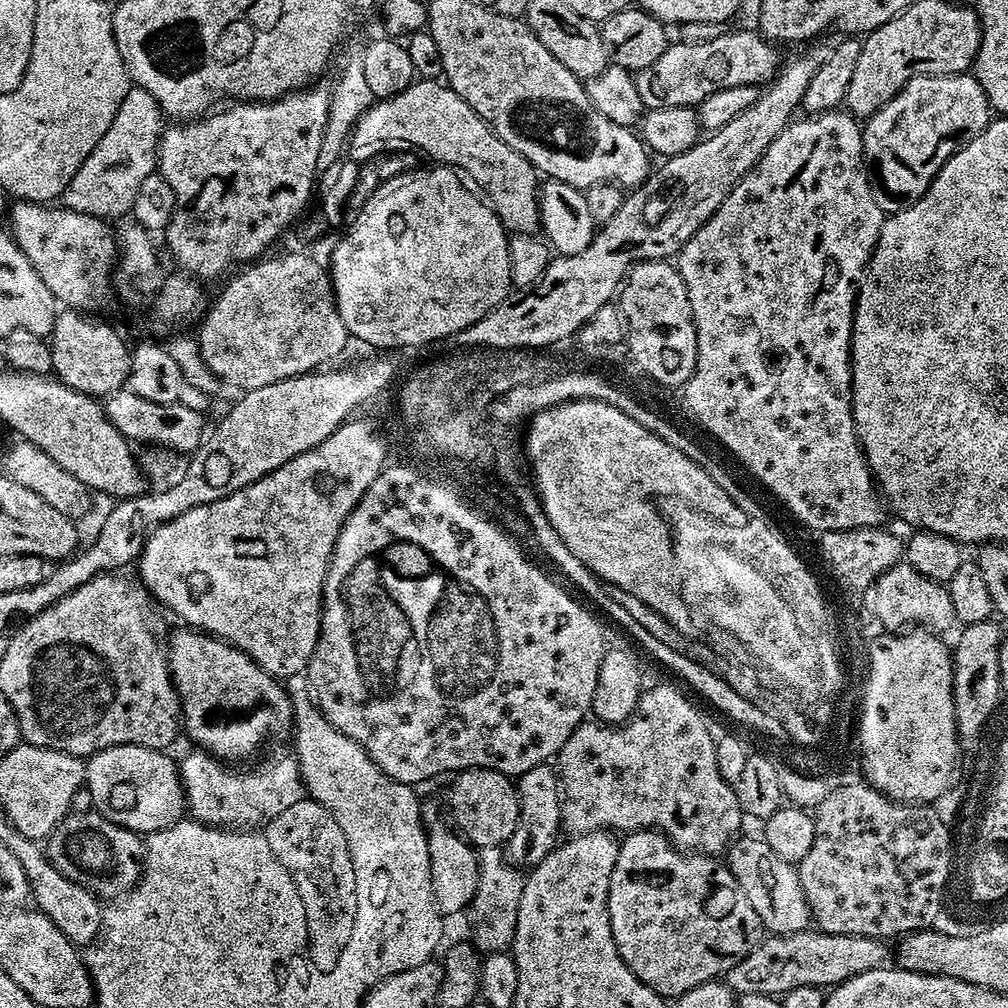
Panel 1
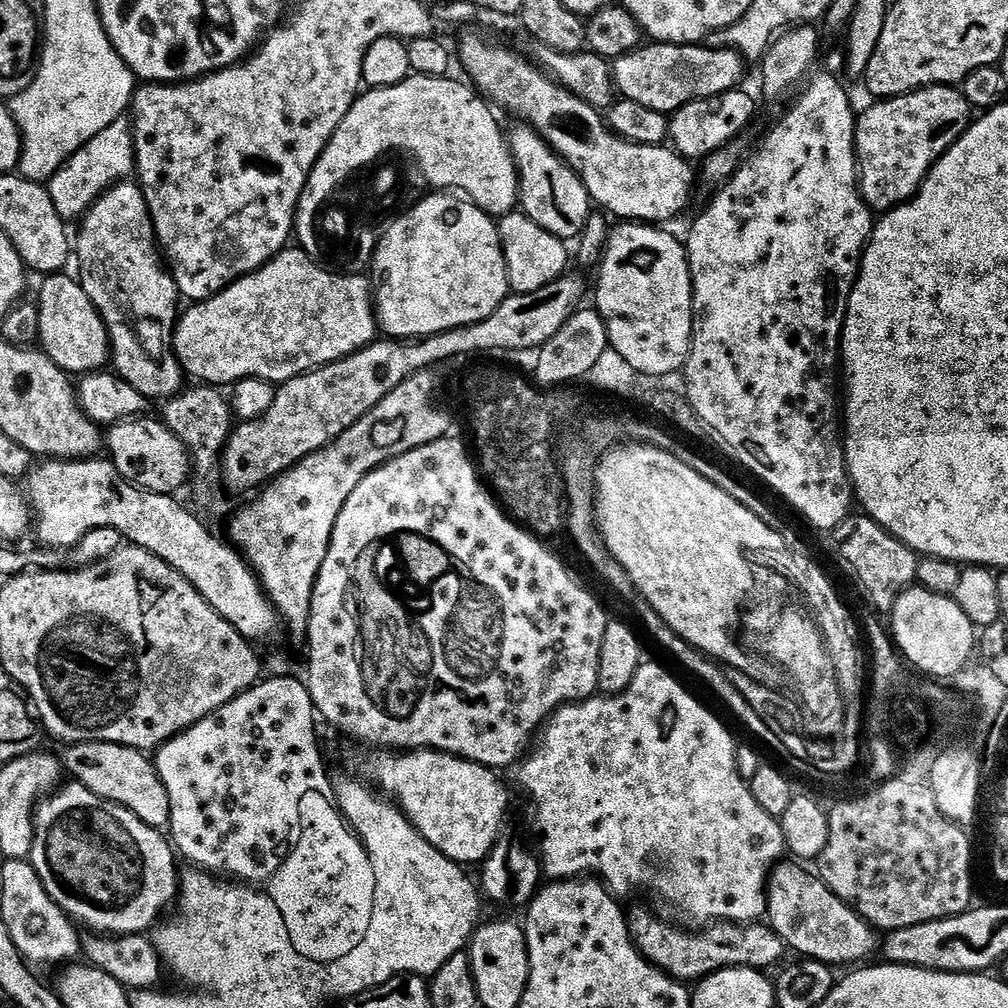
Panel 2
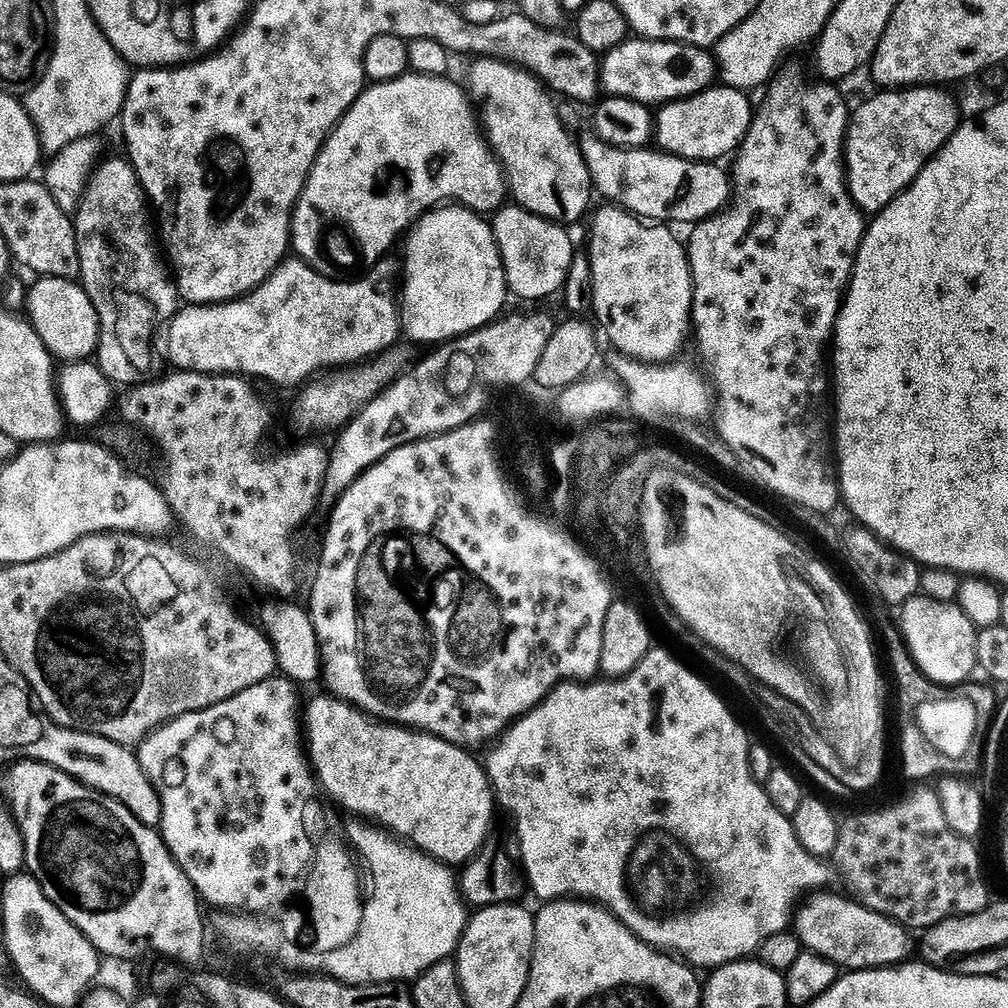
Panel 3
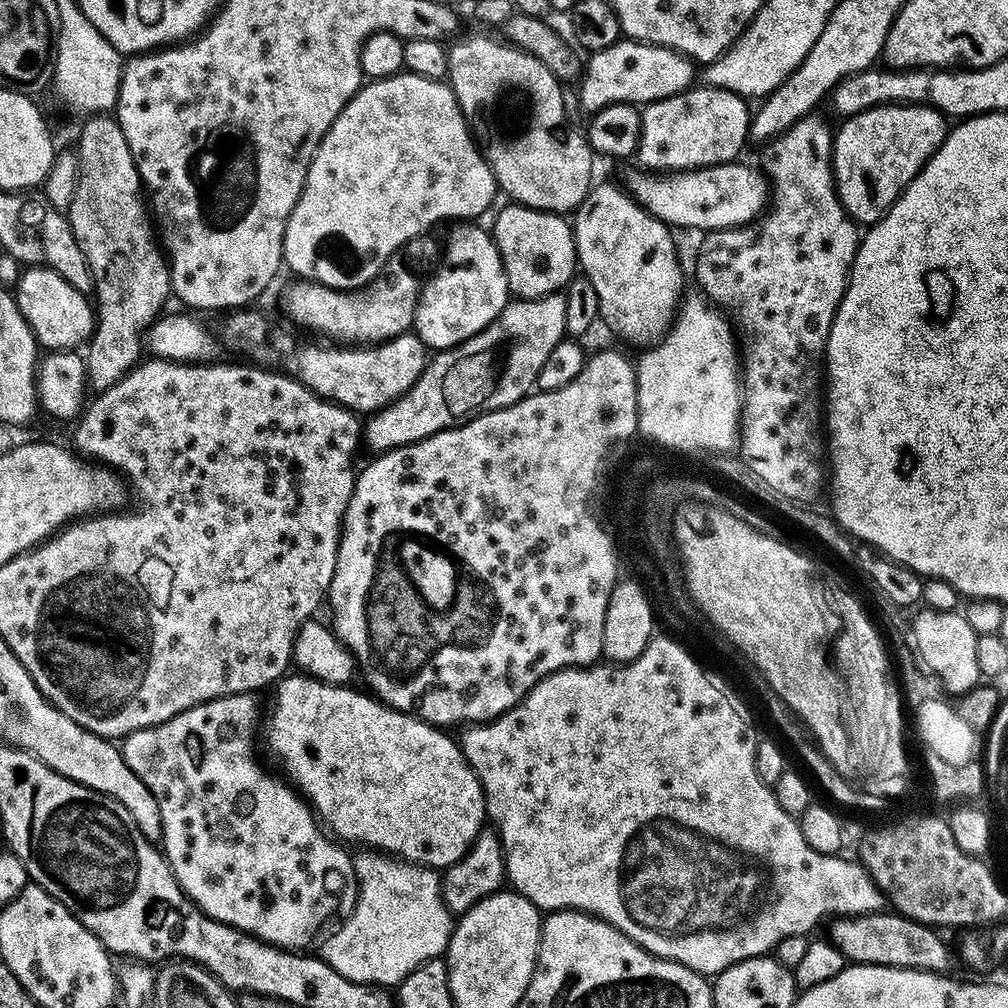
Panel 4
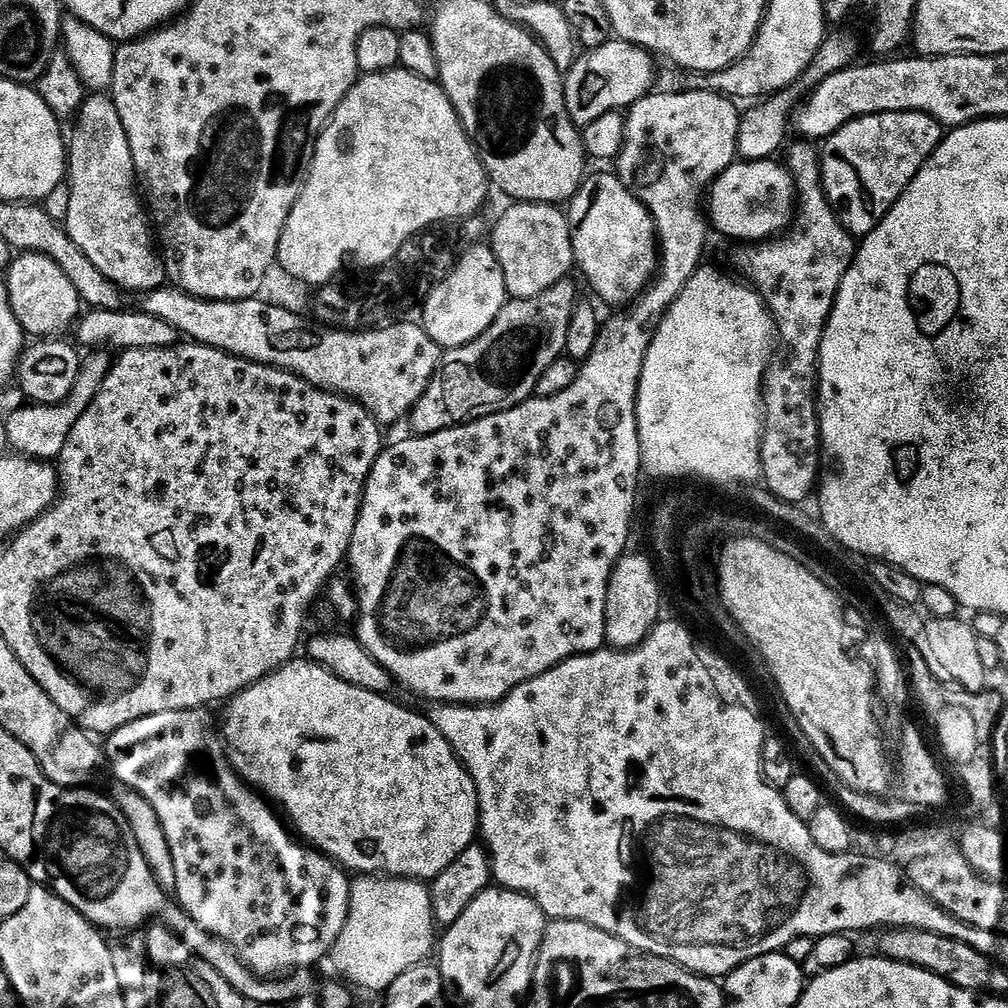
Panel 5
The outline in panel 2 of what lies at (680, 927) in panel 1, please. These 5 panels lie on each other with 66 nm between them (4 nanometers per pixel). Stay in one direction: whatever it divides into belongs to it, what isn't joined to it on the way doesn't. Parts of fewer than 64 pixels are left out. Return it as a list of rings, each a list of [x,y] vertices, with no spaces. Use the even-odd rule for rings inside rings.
[[[636,908],[627,913],[628,934],[636,949],[668,976],[681,982],[699,982],[712,972],[723,968],[758,968],[768,970],[786,953],[782,938],[764,922],[743,925],[739,922],[712,922],[705,932],[683,932],[671,928],[664,920],[659,920],[652,912]]]

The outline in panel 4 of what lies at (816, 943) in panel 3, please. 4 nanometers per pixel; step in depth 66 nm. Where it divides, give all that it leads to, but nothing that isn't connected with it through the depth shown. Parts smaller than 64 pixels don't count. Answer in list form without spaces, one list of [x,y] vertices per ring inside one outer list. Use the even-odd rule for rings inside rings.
[[[892,910],[875,912],[873,916],[853,916],[840,918],[831,925],[830,940],[848,962],[853,965],[865,964],[879,968],[901,968],[915,972],[934,972],[937,974],[952,974],[958,968],[958,960],[948,949],[937,929],[919,924]]]

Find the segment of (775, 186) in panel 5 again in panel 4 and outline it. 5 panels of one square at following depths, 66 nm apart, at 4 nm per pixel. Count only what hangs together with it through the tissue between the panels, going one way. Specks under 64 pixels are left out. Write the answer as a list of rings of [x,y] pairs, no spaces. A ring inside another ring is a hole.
[[[744,162],[719,164],[698,172],[657,174],[635,170],[628,176],[626,191],[654,218],[673,230],[693,228],[699,234],[744,228],[757,223],[770,204],[770,181],[763,171],[755,172]]]

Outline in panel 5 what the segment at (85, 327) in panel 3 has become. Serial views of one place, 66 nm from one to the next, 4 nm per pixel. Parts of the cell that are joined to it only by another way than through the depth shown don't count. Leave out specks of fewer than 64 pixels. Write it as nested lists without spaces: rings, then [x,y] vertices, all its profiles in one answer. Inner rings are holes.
[[[37,252],[17,255],[6,272],[6,279],[10,306],[29,337],[56,338],[59,332],[66,331],[68,327],[69,331],[79,321],[82,315],[80,295],[56,260]]]

